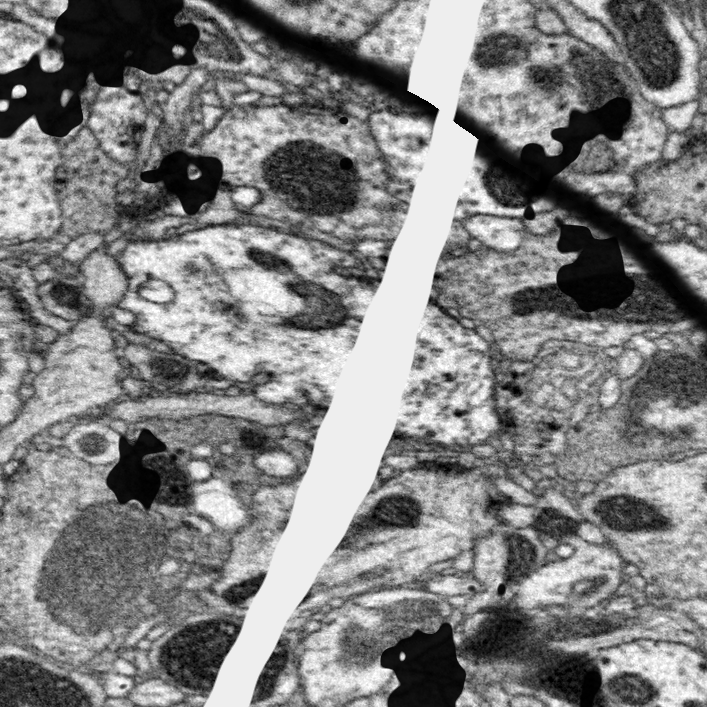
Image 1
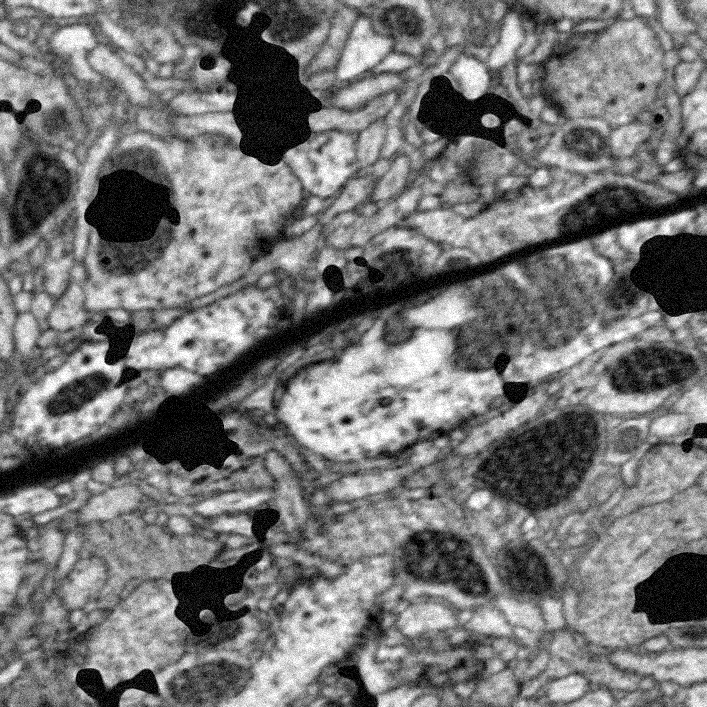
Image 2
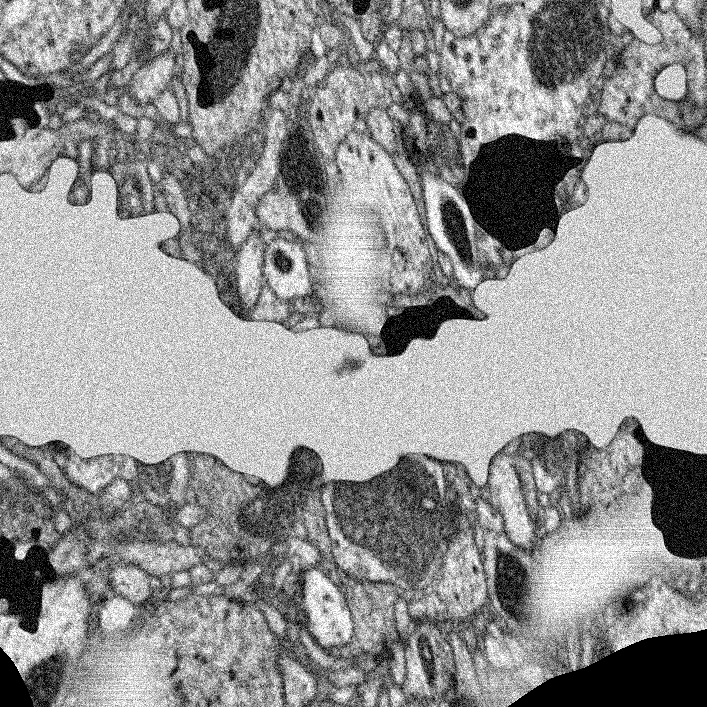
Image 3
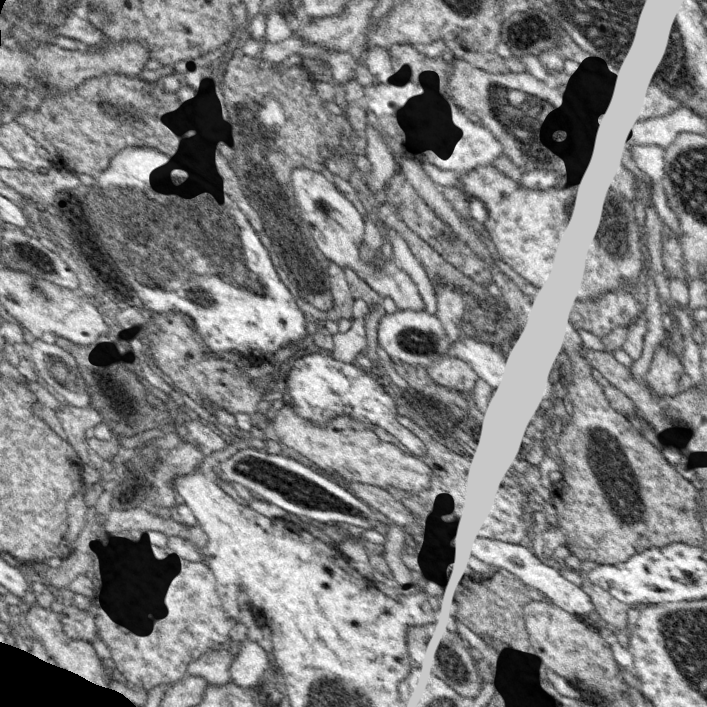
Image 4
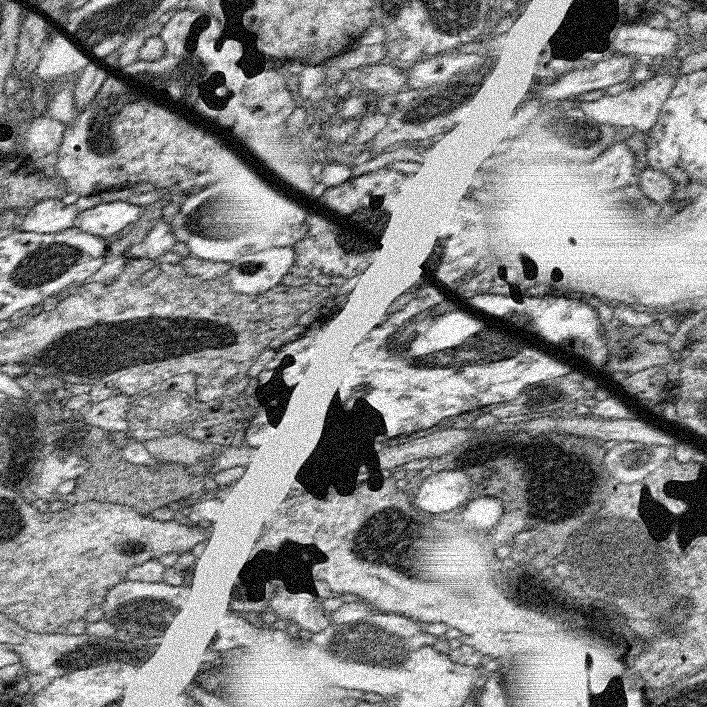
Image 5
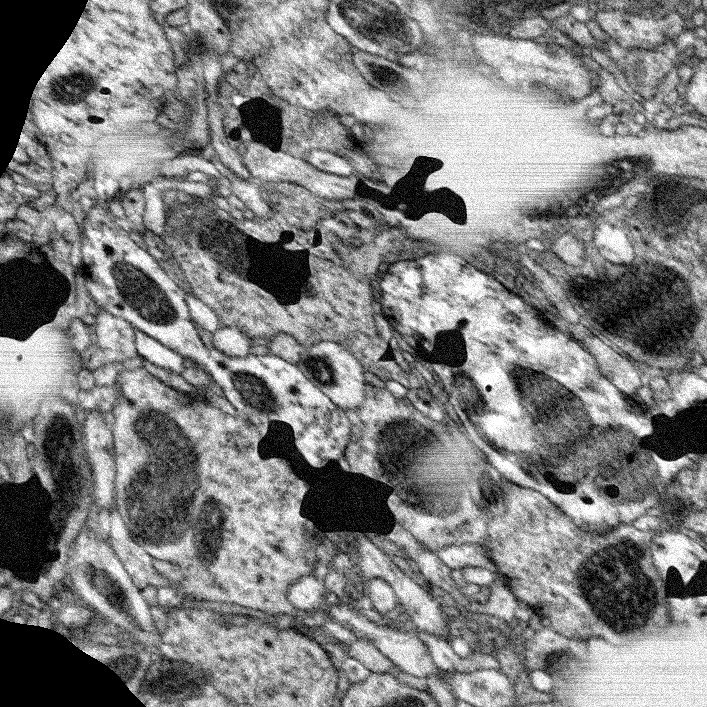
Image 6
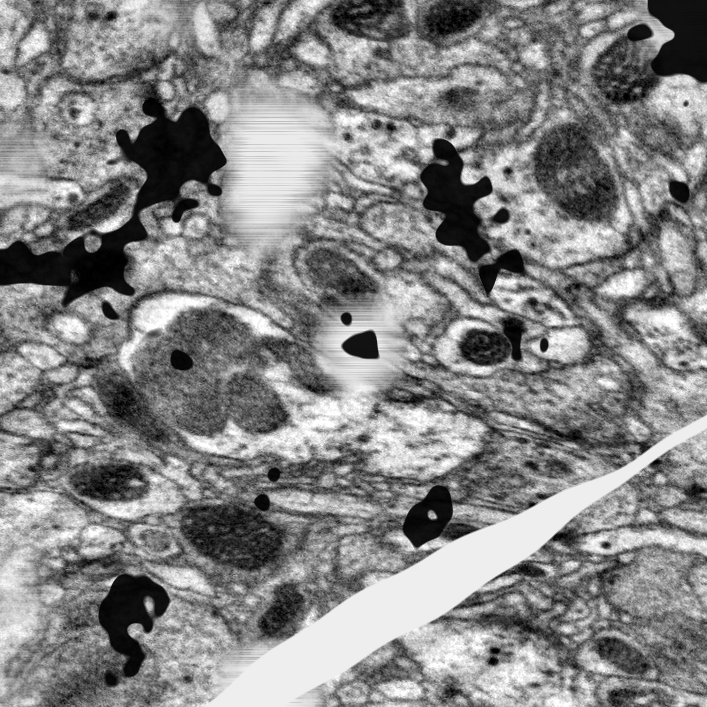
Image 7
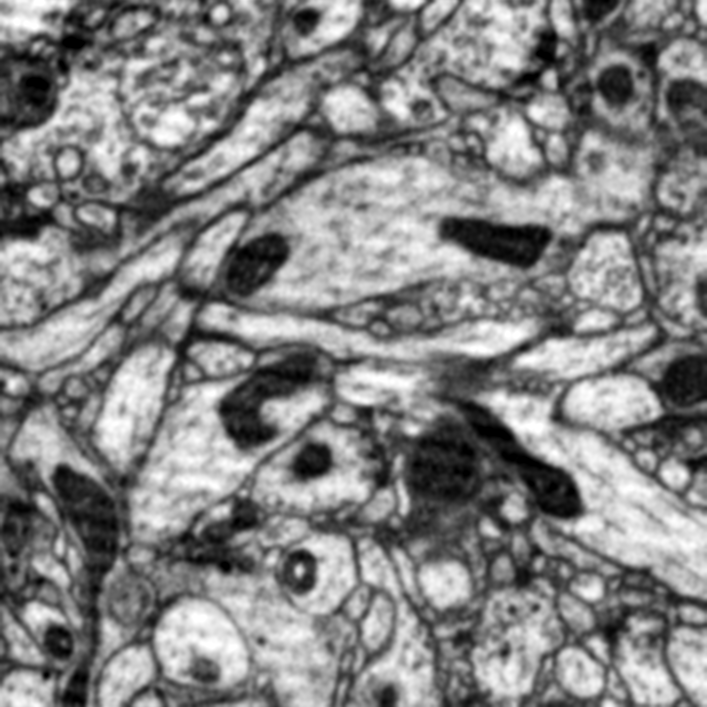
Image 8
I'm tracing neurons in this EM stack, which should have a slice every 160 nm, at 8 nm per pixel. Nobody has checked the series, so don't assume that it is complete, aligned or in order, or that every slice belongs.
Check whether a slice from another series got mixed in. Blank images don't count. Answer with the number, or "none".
8

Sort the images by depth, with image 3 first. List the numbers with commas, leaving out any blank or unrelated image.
3, 4, 7, 2, 6, 5, 1

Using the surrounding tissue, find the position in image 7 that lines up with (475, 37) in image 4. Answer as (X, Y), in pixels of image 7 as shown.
(385, 48)

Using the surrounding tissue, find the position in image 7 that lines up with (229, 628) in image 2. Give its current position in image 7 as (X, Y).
(594, 658)

